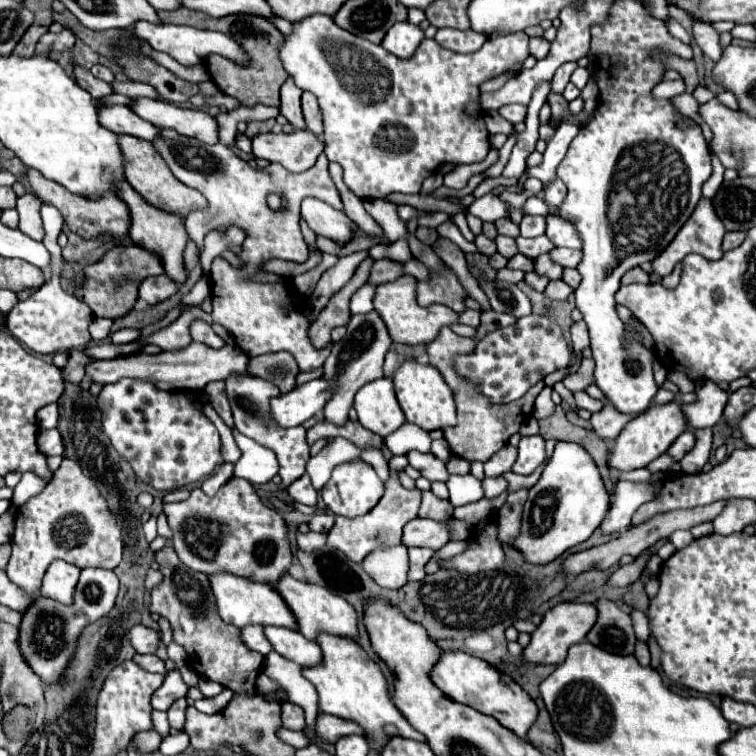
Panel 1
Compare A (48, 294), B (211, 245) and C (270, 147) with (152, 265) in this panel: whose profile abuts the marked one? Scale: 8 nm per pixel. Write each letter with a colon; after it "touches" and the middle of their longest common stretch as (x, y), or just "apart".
A: touches (86, 304)
B: apart
C: apart

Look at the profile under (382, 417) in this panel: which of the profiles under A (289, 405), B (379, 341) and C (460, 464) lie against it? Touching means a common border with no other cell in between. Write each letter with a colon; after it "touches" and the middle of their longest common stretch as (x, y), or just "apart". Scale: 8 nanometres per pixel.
A: apart
B: touches (362, 385)
C: apart

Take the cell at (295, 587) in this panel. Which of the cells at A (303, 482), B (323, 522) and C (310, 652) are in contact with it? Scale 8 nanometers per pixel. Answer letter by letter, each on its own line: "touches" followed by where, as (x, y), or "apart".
A: apart
B: apart
C: touches (305, 636)

